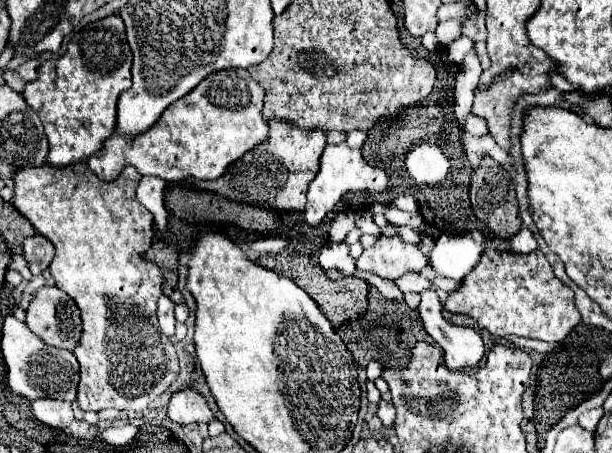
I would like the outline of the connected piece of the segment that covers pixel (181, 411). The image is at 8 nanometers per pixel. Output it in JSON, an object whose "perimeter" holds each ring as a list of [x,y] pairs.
{"perimeter":[[[186,388],[186,390],[180,390],[176,392],[172,398],[170,398],[170,404],[168,404],[168,416],[186,426],[186,424],[210,424],[214,420],[214,414],[212,410],[208,408],[204,396],[200,396],[196,390],[192,388]]]}

